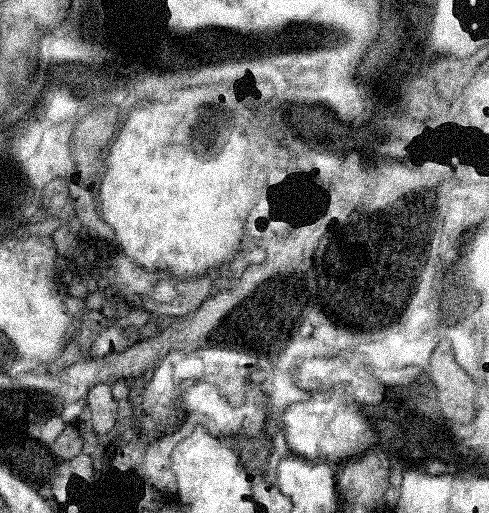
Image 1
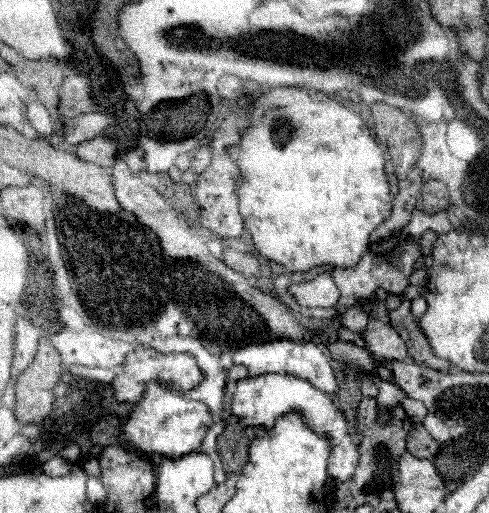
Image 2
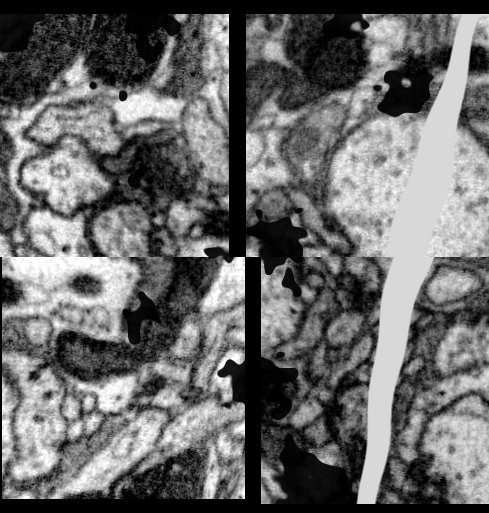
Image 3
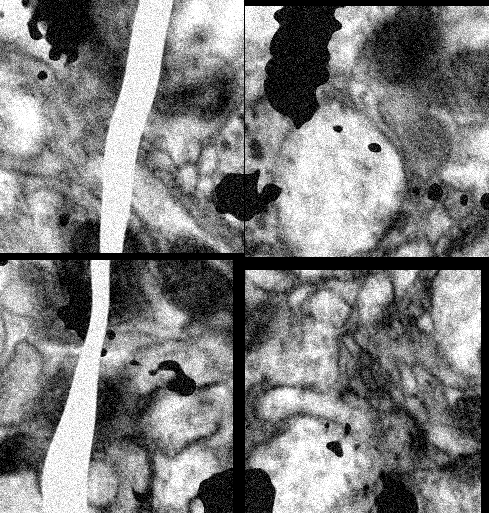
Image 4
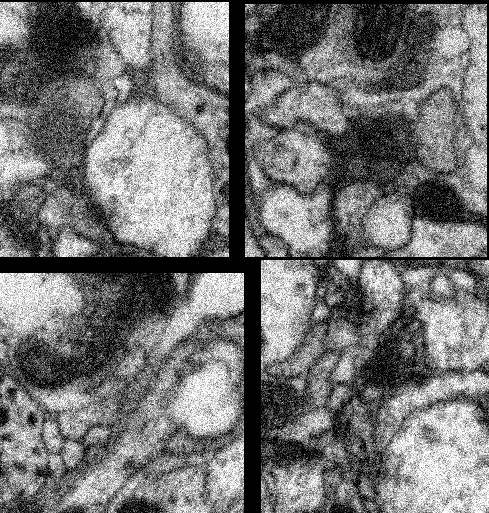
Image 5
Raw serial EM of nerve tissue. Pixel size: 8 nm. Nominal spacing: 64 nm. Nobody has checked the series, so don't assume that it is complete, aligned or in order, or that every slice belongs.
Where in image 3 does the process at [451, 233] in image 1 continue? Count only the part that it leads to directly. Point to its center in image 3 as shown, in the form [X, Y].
[228, 450]

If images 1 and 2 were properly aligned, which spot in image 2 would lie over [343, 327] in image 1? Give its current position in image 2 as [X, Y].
[145, 327]

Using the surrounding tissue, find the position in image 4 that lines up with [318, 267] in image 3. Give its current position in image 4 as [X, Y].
[413, 296]

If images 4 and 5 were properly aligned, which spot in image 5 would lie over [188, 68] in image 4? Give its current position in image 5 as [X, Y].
[66, 343]

